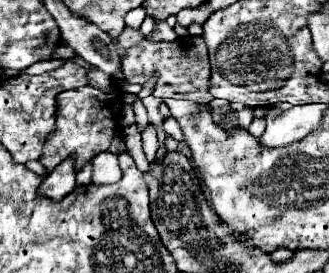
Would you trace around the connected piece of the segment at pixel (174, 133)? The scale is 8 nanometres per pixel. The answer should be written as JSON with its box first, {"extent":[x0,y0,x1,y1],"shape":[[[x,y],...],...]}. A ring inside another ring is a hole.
{"extent":[163,117,184,142],"shape":[[[169,117],[163,122],[163,129],[175,140],[179,142],[184,141],[183,133],[173,117]]]}

